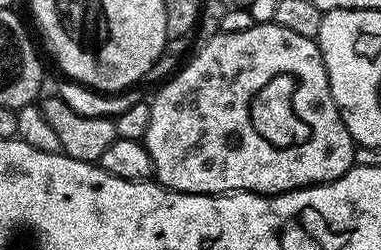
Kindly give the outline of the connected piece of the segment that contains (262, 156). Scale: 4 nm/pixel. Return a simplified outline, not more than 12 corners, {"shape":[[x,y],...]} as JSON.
{"shape":[[220,32],[150,99],[153,178],[284,194],[355,165],[316,39]]}

